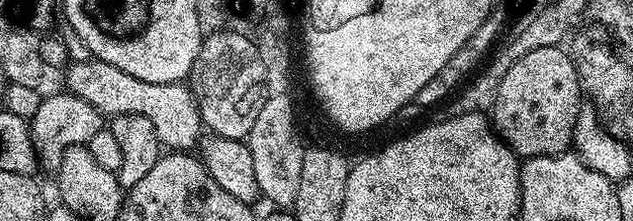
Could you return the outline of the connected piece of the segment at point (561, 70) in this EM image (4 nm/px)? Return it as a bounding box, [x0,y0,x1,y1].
[490,46,582,160]

